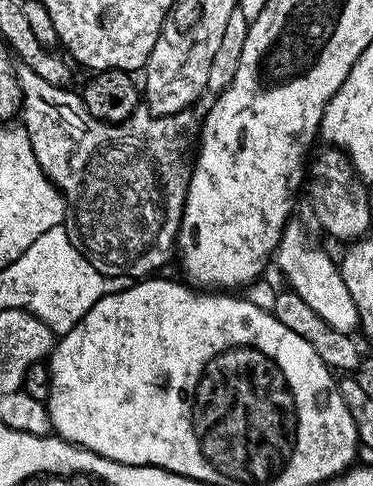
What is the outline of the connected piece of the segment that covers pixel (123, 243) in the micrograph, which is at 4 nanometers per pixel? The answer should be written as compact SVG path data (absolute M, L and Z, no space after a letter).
M22 64L16 66L16 78L20 81L22 96L24 97L22 103L22 125L24 131L28 133L28 139L34 148L34 156L38 160L42 172L57 186L60 190L60 195L63 196L66 203L66 225L68 227L68 235L70 236L70 244L74 244L74 248L78 248L78 252L82 252L85 260L94 268L98 268L98 272L102 272L107 278L143 280L155 275L157 272L163 271L160 269L171 258L173 261L174 255L178 250L180 221L184 215L184 205L188 195L194 155L198 150L198 139L202 125L201 119L199 117L195 118L191 109L183 110L177 114L154 114L147 108L141 108L134 111L125 122L103 122L88 111L83 97L77 91L75 94L72 88L50 84L46 80L42 80L42 76L38 76L38 72L30 72L30 68L26 68Z

